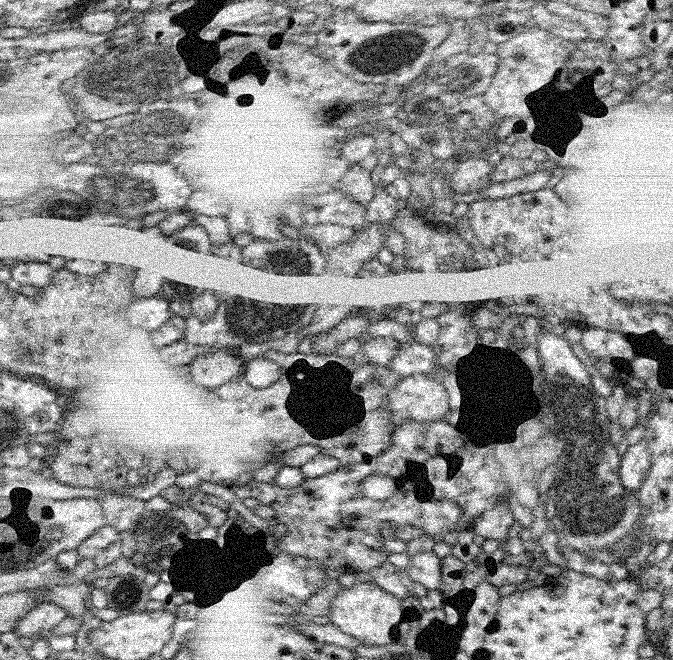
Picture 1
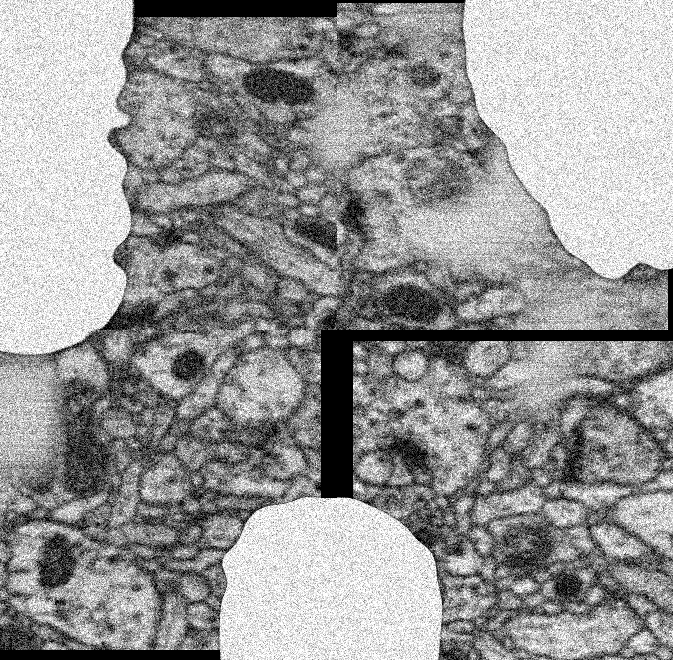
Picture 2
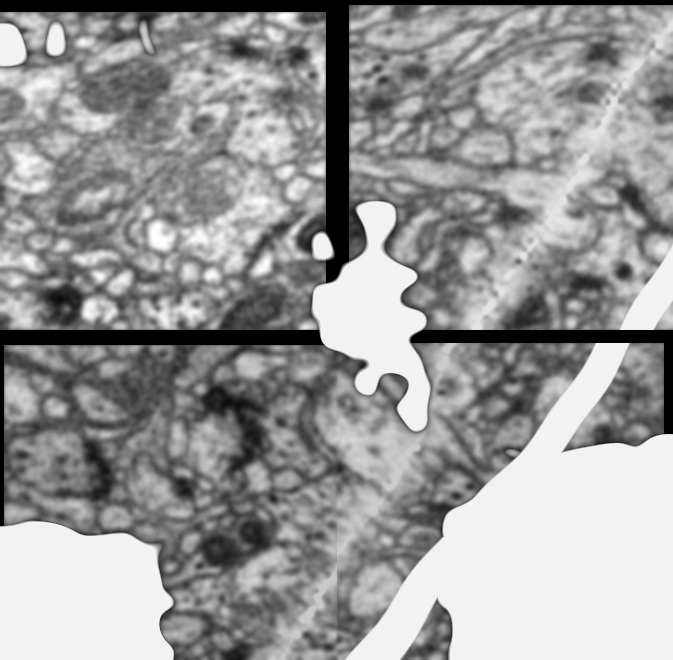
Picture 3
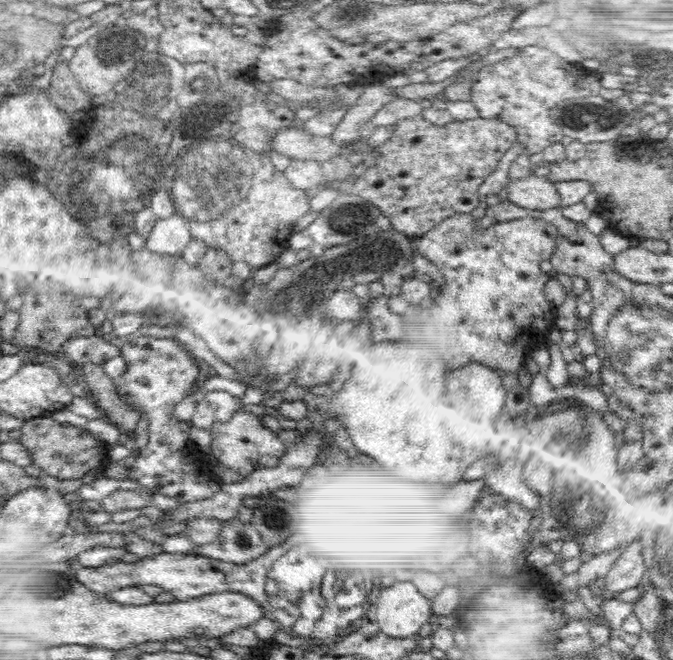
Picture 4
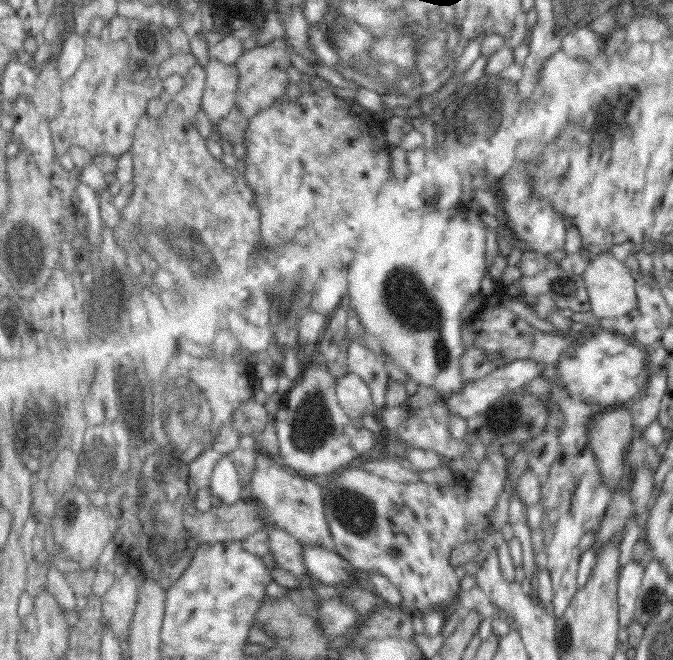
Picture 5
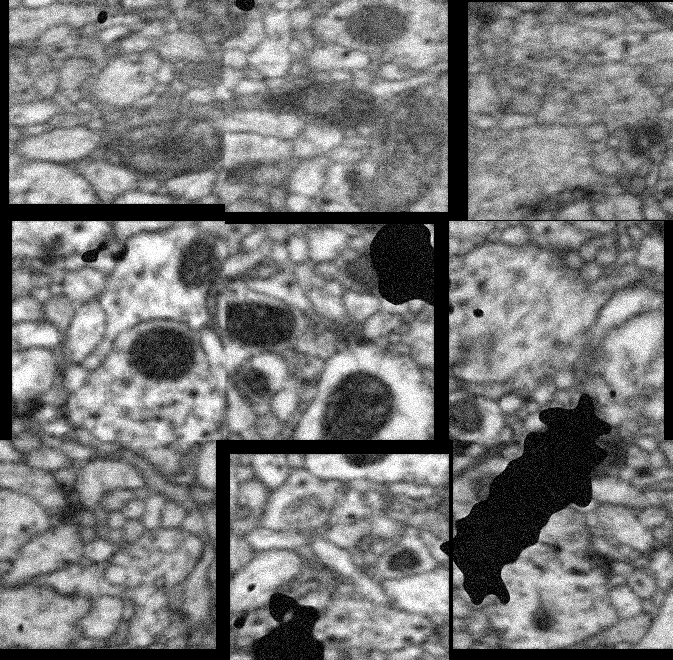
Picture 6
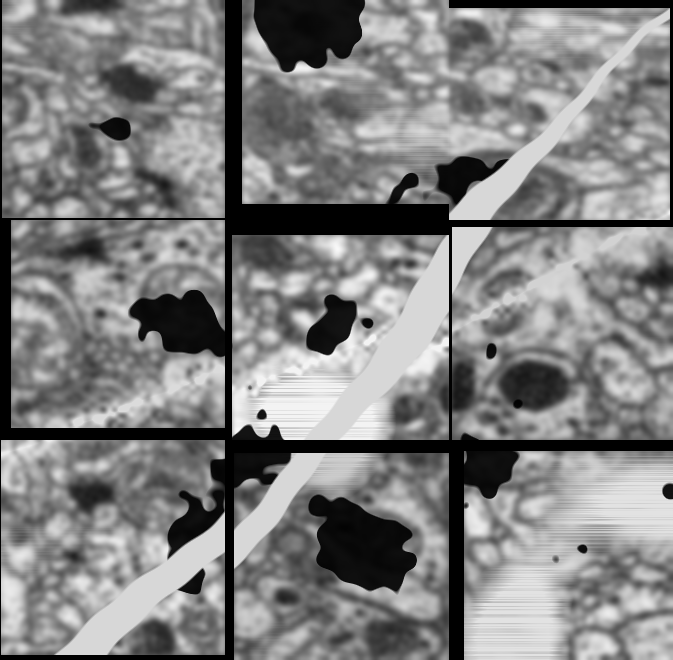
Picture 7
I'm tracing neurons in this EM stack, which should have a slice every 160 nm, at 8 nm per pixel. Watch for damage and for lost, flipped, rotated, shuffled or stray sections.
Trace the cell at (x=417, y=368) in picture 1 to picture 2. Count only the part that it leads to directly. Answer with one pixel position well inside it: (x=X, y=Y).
(x=275, y=330)

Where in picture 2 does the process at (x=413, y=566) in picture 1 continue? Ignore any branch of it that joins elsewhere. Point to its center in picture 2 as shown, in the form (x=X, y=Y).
(x=222, y=532)

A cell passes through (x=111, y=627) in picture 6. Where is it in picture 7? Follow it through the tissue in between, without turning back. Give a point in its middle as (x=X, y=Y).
(x=593, y=651)

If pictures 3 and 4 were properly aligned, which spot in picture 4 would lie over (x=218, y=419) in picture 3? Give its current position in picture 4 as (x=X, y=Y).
(x=242, y=407)

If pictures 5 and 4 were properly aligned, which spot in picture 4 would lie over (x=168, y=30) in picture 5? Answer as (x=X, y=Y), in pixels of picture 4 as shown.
(x=604, y=153)

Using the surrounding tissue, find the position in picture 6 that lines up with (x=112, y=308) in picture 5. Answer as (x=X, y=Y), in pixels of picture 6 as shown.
(x=336, y=106)

